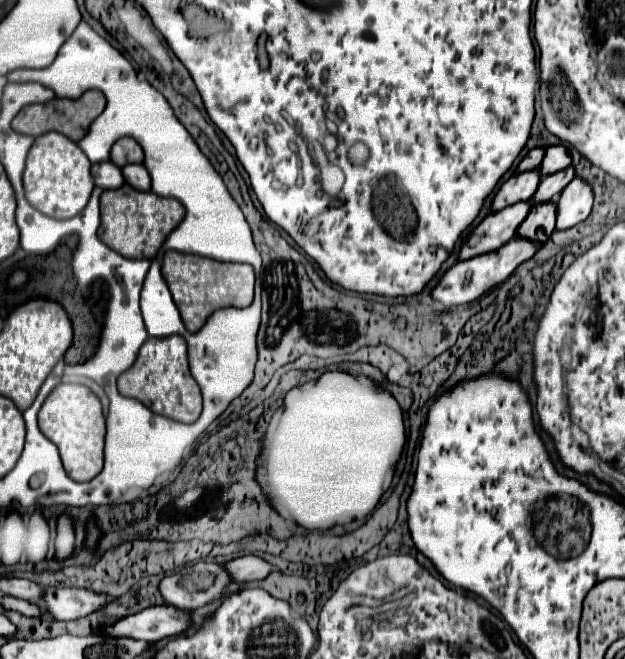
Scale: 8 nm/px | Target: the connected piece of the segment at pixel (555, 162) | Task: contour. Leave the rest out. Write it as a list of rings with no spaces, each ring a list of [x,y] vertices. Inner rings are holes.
[[[551,146],[545,150],[545,158],[539,166],[539,172],[541,172],[541,176],[549,176],[549,174],[565,170],[569,166],[571,166],[571,156],[565,150],[565,146]]]

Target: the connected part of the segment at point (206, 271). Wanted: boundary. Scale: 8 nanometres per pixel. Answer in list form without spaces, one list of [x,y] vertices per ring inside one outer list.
[[[165,252],[161,274],[171,290],[173,302],[177,304],[183,324],[189,332],[197,332],[211,312],[225,308],[225,306],[237,306],[245,308],[253,302],[253,268],[249,264],[231,264],[231,262],[217,262],[205,256],[195,254],[181,254],[181,252]]]

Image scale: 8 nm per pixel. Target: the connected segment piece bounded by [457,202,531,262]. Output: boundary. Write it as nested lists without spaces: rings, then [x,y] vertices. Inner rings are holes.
[[[529,202],[513,204],[509,208],[503,208],[501,212],[489,214],[471,234],[465,236],[461,248],[459,248],[459,262],[471,260],[475,256],[499,250],[503,244],[507,244],[513,236],[517,226],[525,220],[529,212]]]

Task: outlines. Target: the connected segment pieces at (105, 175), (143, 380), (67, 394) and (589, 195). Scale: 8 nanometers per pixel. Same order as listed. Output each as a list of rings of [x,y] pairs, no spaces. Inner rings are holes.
[[[109,160],[101,162],[101,164],[93,164],[91,166],[91,176],[95,180],[95,186],[99,186],[103,190],[113,190],[113,188],[119,188],[123,184],[121,168],[115,166]]]
[[[183,336],[147,338],[135,364],[119,376],[117,388],[123,396],[143,402],[151,412],[177,422],[195,422],[201,414],[201,392],[187,366],[187,344]]]
[[[57,384],[39,410],[41,432],[59,448],[65,472],[75,482],[89,482],[103,470],[105,418],[99,398],[81,384]]]
[[[573,178],[557,200],[557,230],[567,230],[583,222],[593,206],[593,192],[581,178]]]

